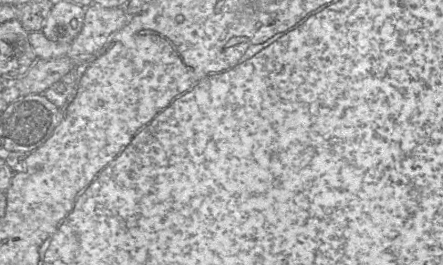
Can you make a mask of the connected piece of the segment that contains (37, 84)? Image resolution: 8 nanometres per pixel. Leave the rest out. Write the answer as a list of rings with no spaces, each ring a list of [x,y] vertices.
[[[69,57],[37,59],[31,68],[18,78],[18,88],[22,96],[42,94],[60,81],[75,66]]]

